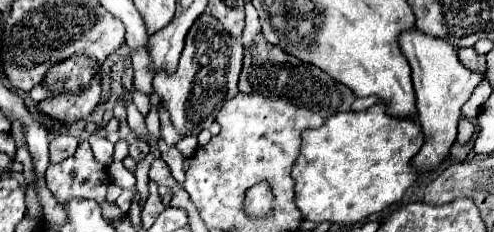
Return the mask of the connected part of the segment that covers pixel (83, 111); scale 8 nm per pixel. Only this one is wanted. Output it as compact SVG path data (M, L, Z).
M97 75L89 87L81 87L77 93L61 93L53 99L41 101L37 107L41 113L47 113L53 119L59 119L67 125L75 123L77 119L87 117L101 99L101 75Z

